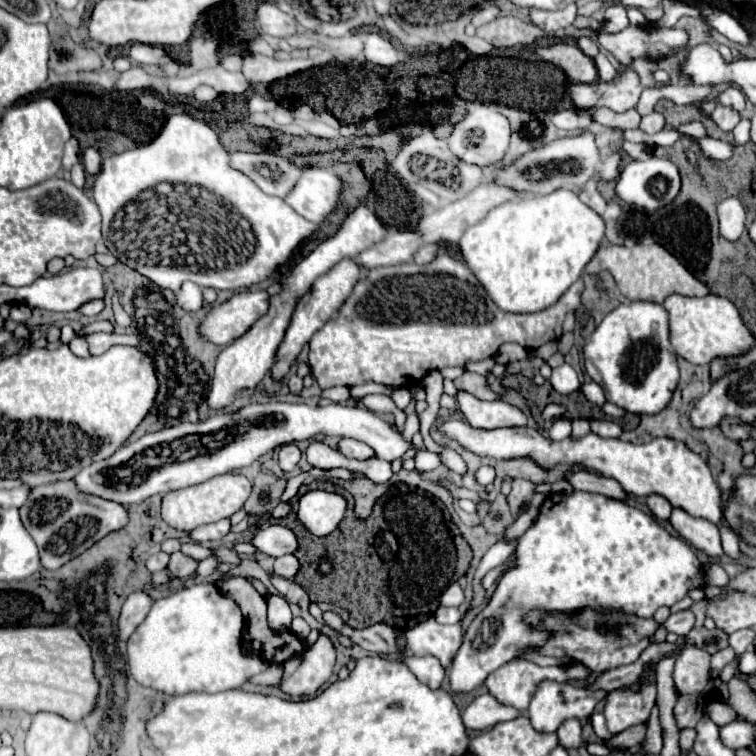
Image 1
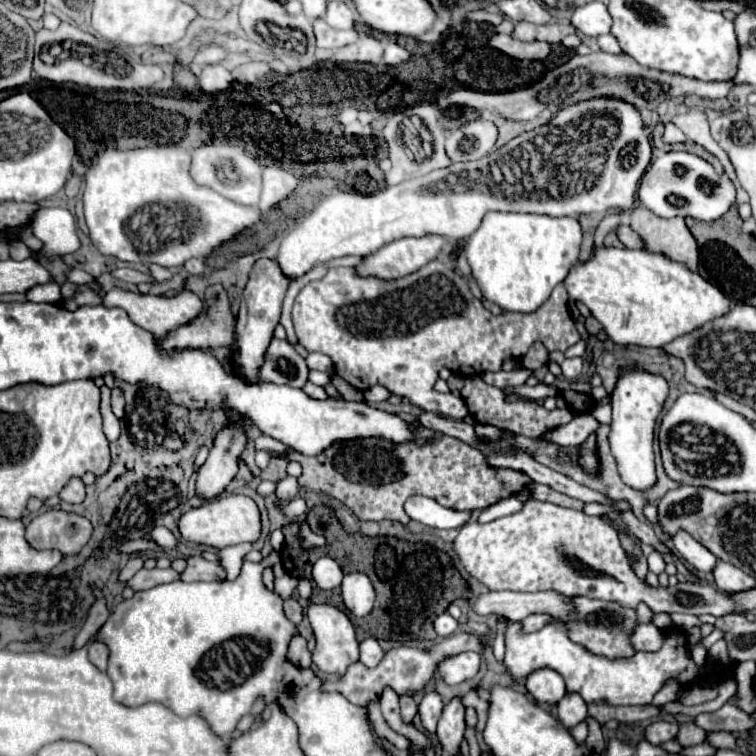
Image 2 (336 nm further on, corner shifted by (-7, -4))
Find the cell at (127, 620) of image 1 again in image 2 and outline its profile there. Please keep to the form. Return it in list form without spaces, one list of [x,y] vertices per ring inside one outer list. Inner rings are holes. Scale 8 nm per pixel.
[[[95,640],[89,646],[89,660],[99,668],[99,670],[107,670],[107,662],[109,662],[109,648],[105,642]]]

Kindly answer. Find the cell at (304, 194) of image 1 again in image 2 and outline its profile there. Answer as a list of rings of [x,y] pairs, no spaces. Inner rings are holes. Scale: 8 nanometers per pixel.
[[[265,168],[263,170],[263,192],[259,208],[261,212],[269,212],[273,206],[277,206],[281,200],[289,198],[297,190],[299,180],[281,170],[281,168]]]

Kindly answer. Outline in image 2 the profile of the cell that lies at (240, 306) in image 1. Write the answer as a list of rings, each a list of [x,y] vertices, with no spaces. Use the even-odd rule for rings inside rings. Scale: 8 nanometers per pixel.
[[[113,288],[105,296],[101,296],[101,304],[107,308],[123,308],[137,326],[155,334],[157,338],[165,338],[171,330],[177,330],[179,326],[185,326],[203,314],[201,298],[189,290],[181,292],[177,298],[161,298],[161,296],[143,296],[143,294],[125,292],[121,288]]]

